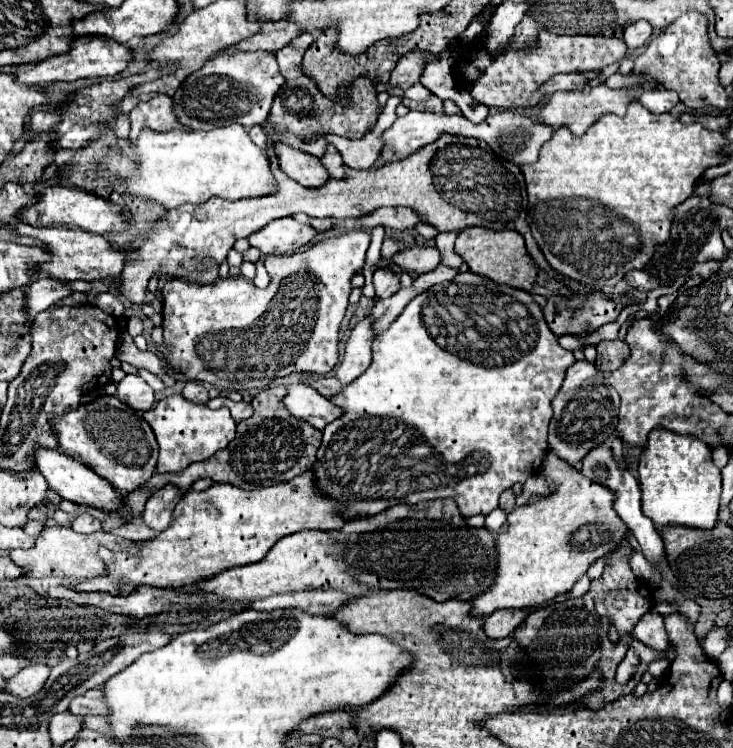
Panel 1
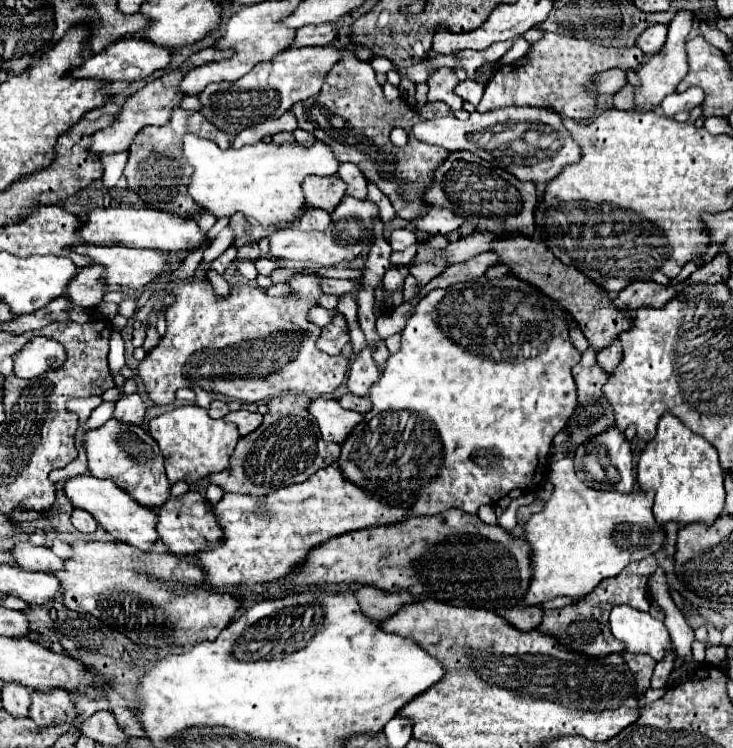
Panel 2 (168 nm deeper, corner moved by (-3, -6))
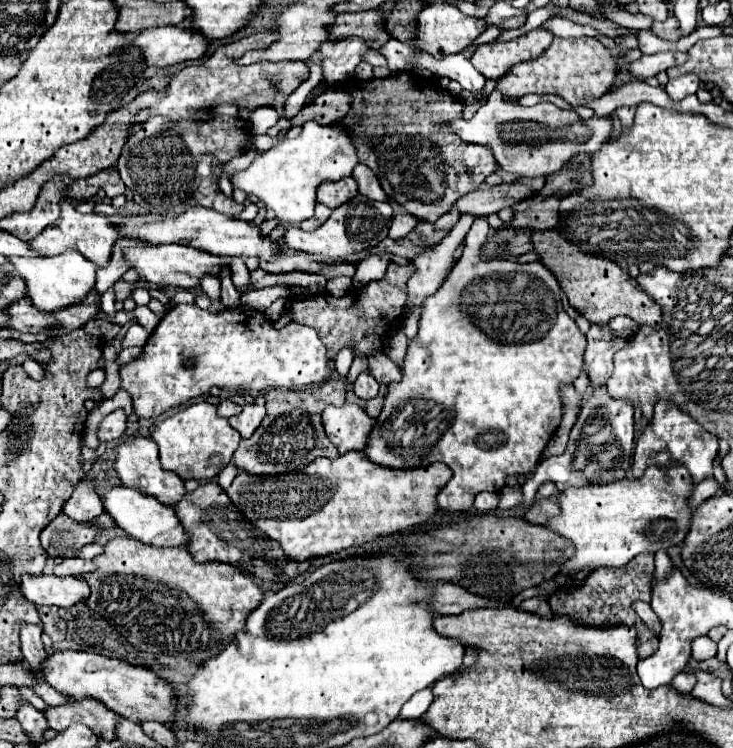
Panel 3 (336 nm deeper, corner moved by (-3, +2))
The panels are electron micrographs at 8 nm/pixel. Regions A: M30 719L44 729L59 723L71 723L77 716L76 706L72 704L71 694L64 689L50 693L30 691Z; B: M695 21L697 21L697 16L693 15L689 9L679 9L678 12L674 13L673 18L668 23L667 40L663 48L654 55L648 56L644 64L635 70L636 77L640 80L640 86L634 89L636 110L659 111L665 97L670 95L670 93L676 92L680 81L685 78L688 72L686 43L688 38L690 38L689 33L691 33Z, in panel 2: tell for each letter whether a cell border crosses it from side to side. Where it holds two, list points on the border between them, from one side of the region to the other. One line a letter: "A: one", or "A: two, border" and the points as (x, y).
A: one
B: one

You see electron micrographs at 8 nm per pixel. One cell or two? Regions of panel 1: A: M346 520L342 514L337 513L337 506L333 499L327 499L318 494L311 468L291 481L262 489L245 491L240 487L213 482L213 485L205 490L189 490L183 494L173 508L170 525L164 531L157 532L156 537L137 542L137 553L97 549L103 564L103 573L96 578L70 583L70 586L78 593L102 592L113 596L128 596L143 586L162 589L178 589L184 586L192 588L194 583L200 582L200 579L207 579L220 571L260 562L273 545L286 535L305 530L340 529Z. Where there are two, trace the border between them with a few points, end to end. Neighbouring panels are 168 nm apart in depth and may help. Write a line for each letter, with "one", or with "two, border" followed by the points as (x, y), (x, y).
A: one

